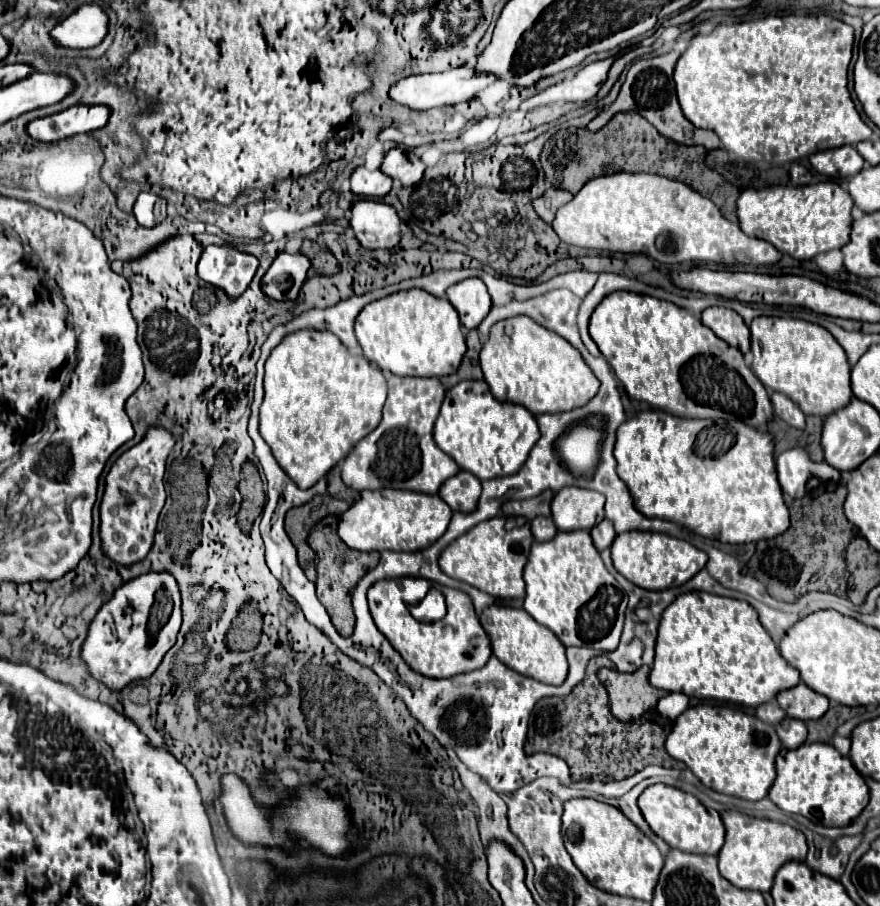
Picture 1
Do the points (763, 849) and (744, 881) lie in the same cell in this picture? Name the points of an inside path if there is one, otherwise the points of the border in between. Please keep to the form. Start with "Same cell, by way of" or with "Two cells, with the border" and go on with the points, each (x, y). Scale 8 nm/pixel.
Same cell, by way of (751, 868)

